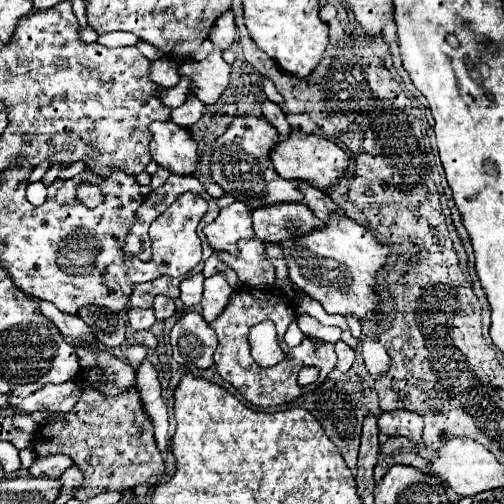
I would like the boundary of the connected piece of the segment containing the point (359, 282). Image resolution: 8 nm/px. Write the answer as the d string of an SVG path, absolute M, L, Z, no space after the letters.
M336 213L330 215L330 221L300 239L288 239L280 243L286 257L290 279L312 299L320 301L322 307L334 315L354 315L356 319L378 321L380 297L376 295L376 275L386 265L390 247L382 245L366 227L358 225L348 217Z

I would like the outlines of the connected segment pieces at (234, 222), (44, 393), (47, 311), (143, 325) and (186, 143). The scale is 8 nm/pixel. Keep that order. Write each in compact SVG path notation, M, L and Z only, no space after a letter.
M234 201L230 207L222 209L214 223L204 227L204 235L214 251L226 251L230 255L238 255L238 241L252 239L252 219L250 209L242 201Z
M76 381L60 383L60 385L48 385L40 391L32 393L30 397L16 397L10 395L10 407L20 407L26 413L32 411L50 411L50 413L68 413L80 399L82 385Z
M38 301L40 303L40 309L42 309L42 315L52 319L52 323L60 329L62 335L66 335L68 339L72 341L78 341L78 343L84 343L84 345L94 345L96 343L96 337L92 335L90 327L76 315L64 315L62 311L58 311L52 303L48 301Z
M128 309L128 319L130 319L130 327L132 329L150 329L156 323L154 311L152 309Z
M172 121L152 123L150 155L152 159L176 175L194 175L200 167L198 145L192 135Z

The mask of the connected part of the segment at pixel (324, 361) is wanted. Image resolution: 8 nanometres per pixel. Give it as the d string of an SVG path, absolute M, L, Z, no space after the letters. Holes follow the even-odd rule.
M242 289L236 291L228 303L228 307L222 311L222 315L210 323L210 327L216 331L218 337L218 347L214 353L214 361L216 361L216 369L222 375L222 379L226 379L228 383L232 383L248 403L256 405L256 407L272 407L272 405L282 405L282 403L292 403L296 401L300 395L308 393L310 389L314 389L316 385L320 385L328 373L334 369L336 365L336 353L334 353L334 345L330 343L322 343L316 347L316 343L306 337L298 347L288 347L284 343L284 333L292 321L294 309L288 303L282 303L276 295L270 293L270 289ZM262 321L274 321L276 329L278 329L278 341L282 345L282 351L286 355L286 359L274 367L260 367L254 363L254 359L250 357L250 345L248 345L248 331L252 325L262 323ZM302 367L316 367L320 369L320 377L314 385L310 387L300 387L298 385L298 373Z

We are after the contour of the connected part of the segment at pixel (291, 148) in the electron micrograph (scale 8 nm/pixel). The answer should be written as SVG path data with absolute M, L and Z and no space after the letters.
M294 129L290 133L290 137L282 139L278 143L276 151L272 151L272 163L274 163L276 171L280 173L280 177L292 179L292 181L306 181L312 187L326 193L328 189L332 189L338 183L340 177L346 175L350 157L334 141L324 139L320 135L304 135L302 131Z

